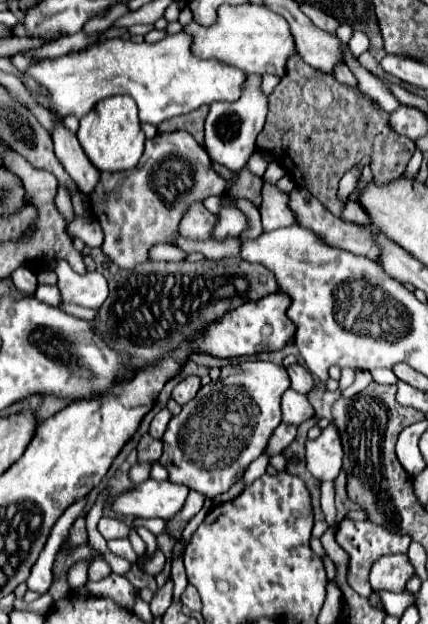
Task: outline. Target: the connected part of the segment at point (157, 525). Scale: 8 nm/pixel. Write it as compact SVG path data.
M137 518L133 524L133 527L136 529L139 527L145 527L149 531L151 531L154 535L158 535L166 531L166 523L167 520L161 518L153 518L153 519Z

